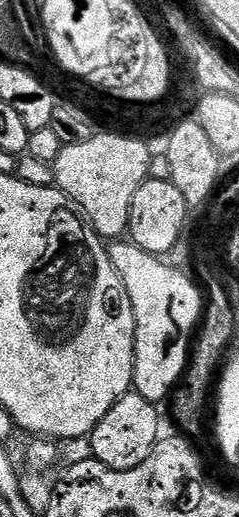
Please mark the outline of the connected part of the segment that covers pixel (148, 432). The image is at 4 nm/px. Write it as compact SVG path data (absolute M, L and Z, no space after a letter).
M130 391L122 399L118 399L118 403L114 403L114 407L110 407L106 415L102 415L98 427L91 431L93 458L114 471L130 471L138 467L162 437L160 413L156 409L159 409L157 402L148 401L135 391Z

